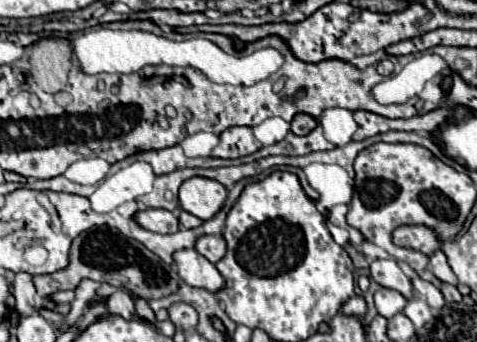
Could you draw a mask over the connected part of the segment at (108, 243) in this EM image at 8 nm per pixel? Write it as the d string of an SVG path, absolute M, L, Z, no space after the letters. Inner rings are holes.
M93 229L83 235L79 235L71 245L71 261L67 271L57 271L55 275L35 275L33 285L37 289L39 297L49 297L55 291L67 291L77 289L83 279L109 283L119 289L127 289L137 297L143 299L163 299L179 291L183 279L179 279L175 267L163 263L155 253L147 251L139 241L123 237L115 229Z

